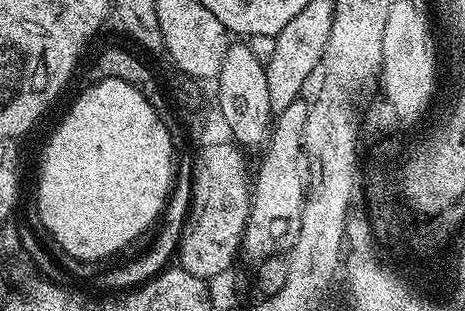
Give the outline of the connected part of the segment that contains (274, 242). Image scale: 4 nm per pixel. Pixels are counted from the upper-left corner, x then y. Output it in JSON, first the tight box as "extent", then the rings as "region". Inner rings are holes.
{"extent":[242,100,309,263],"region":[[[306,100],[289,103],[285,111],[274,118],[271,135],[266,142],[267,154],[259,165],[259,174],[254,174],[251,191],[251,218],[243,232],[242,256],[254,263],[278,258],[290,253],[297,234],[301,231],[301,211],[307,194],[309,170],[303,151],[303,132],[309,108]]]}

